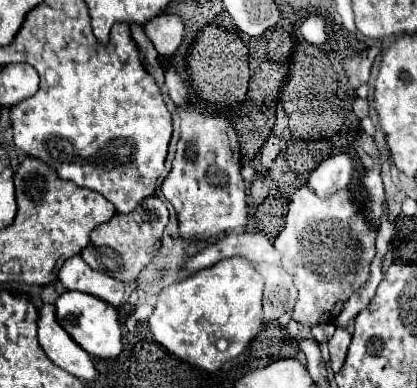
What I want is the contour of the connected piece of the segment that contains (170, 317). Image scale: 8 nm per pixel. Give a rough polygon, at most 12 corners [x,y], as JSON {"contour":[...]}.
{"contour":[[226,258],[162,290],[156,342],[206,372],[260,332],[264,280]]}

